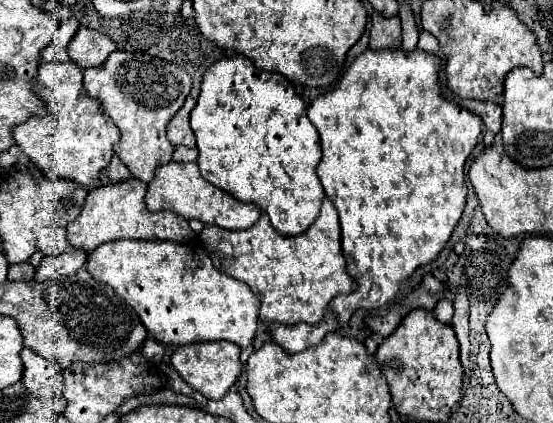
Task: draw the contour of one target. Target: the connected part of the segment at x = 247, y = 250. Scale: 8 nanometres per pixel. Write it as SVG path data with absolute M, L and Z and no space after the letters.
M328 198L322 200L322 210L314 224L298 236L282 236L274 232L266 214L248 230L224 230L206 224L198 234L204 250L214 262L214 268L242 280L260 298L260 318L292 326L298 322L318 324L324 308L336 294L356 290L356 282L346 272L346 260L340 248L338 214Z

